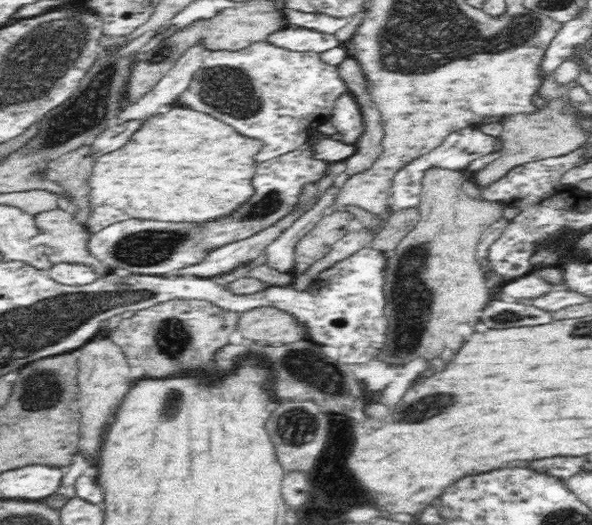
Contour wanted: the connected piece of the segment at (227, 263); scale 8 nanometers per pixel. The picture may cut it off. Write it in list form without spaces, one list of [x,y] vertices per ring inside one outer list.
[[[311,180],[308,183],[304,183],[300,194],[298,195],[298,202],[295,204],[295,207],[290,211],[289,215],[282,217],[277,223],[270,225],[270,227],[266,227],[266,229],[262,229],[262,231],[258,231],[258,233],[254,233],[250,237],[246,237],[246,239],[240,239],[238,241],[233,241],[232,243],[228,243],[219,247],[216,251],[212,251],[206,259],[202,262],[197,263],[194,267],[186,267],[186,270],[182,271],[180,275],[182,276],[196,276],[196,277],[217,277],[218,275],[222,275],[222,273],[230,272],[235,268],[241,267],[242,265],[249,263],[251,260],[254,260],[261,255],[266,254],[266,248],[271,246],[279,237],[287,230],[292,227],[304,215],[304,211],[306,211],[306,207],[314,201],[314,197],[318,195],[318,180]]]

